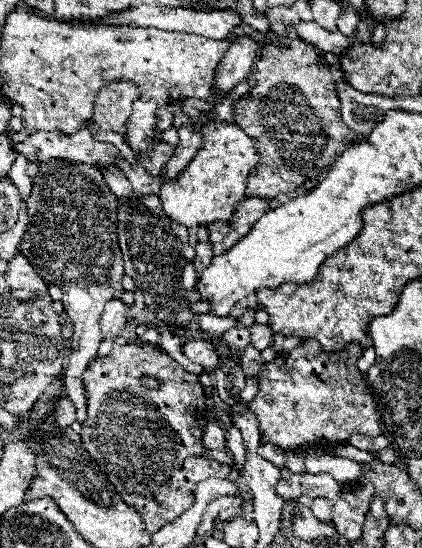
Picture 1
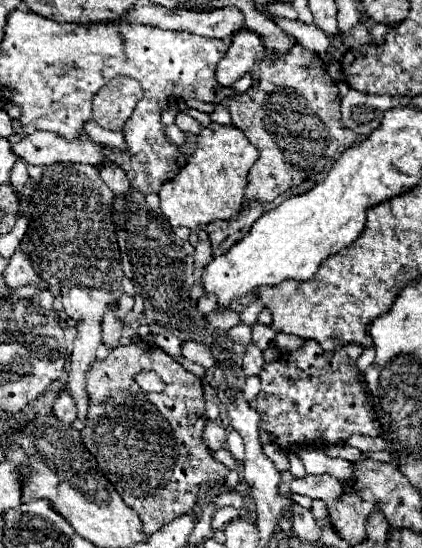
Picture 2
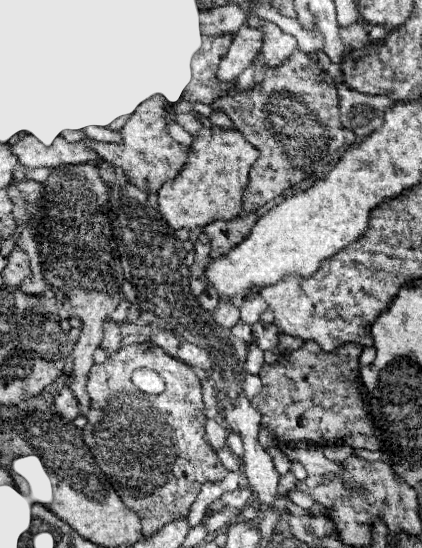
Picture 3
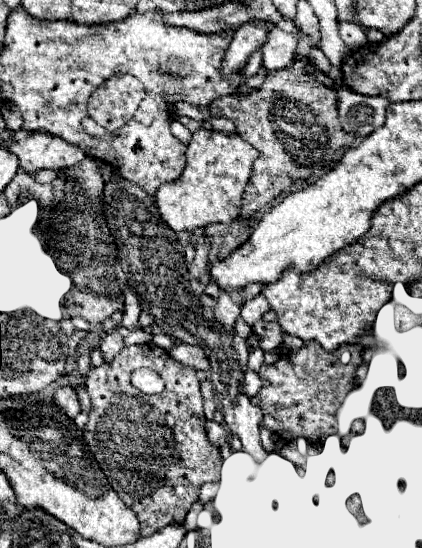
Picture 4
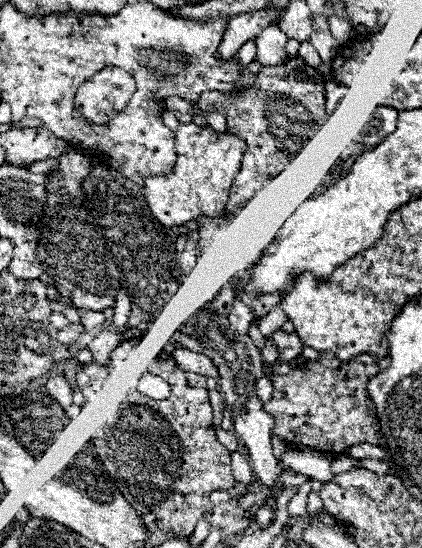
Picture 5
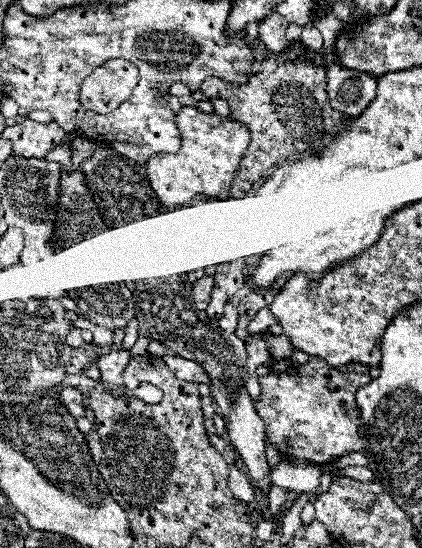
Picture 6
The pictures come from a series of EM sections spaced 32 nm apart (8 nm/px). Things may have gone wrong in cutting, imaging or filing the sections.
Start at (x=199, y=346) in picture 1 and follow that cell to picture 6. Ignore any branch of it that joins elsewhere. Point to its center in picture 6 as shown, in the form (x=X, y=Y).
(x=183, y=370)

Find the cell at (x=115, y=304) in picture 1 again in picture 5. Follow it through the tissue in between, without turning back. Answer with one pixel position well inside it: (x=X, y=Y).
(x=108, y=339)

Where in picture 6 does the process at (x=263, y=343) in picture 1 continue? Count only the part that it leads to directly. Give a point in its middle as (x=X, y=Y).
(x=281, y=348)

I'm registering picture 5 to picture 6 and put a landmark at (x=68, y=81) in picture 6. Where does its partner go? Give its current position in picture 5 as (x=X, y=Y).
(x=61, y=87)

